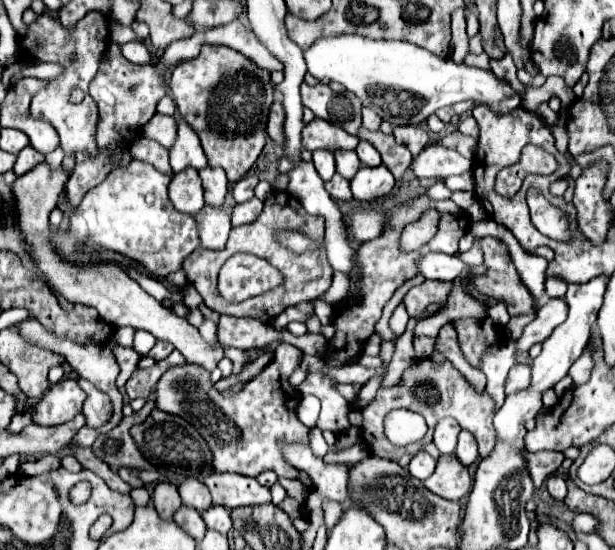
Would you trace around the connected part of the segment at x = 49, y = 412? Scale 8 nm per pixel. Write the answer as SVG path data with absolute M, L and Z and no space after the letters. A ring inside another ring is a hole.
M60 380L36 404L30 406L32 422L38 426L64 424L82 412L84 400L86 394L76 380Z

